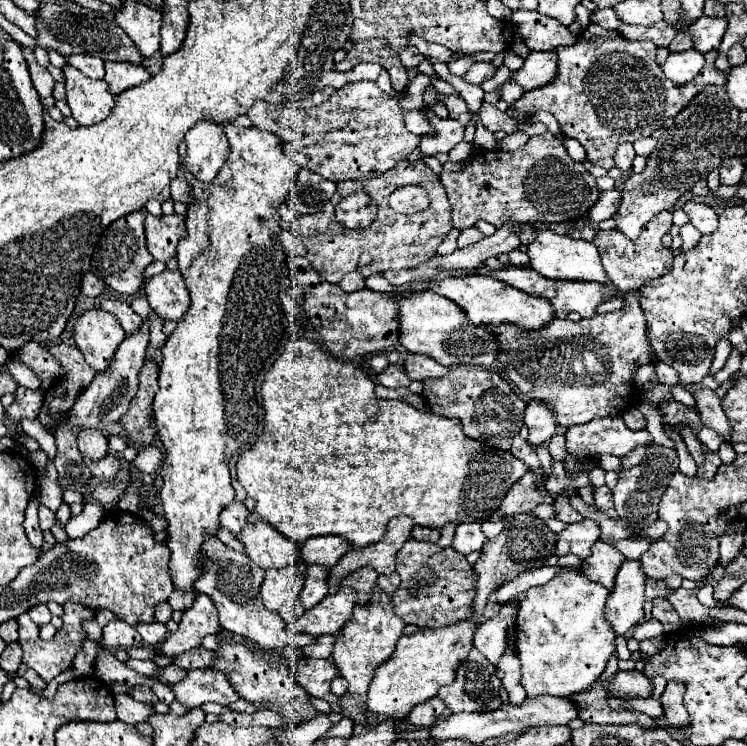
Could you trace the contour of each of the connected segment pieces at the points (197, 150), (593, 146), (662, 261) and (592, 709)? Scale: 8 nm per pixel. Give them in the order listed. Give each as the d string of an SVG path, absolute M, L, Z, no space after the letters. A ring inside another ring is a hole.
M200 120L200 124L190 128L184 142L188 146L188 156L184 158L186 168L190 168L198 180L212 182L228 160L228 138L224 124L214 124L214 120Z
M594 20L586 28L586 34L580 34L580 40L576 40L576 44L556 48L554 52L558 56L556 80L552 80L552 84L546 84L544 88L534 88L534 90L524 92L524 96L520 100L516 100L510 108L526 118L532 118L538 110L550 112L558 120L562 132L566 136L576 138L584 146L588 160L592 164L604 166L606 170L610 170L614 166L614 154L620 144L650 136L656 128L662 126L662 122L666 118L676 116L680 112L680 108L684 108L706 84L724 84L726 82L726 76L714 68L716 52L708 52L704 72L700 72L688 84L672 84L664 76L660 66L656 64L656 46L652 42L628 40L626 36L622 36L618 32L612 36L610 30L600 28Z
M660 212L650 224L644 224L638 240L628 240L628 236L624 236L624 232L616 232L614 230L600 230L600 228L592 228L592 226L580 226L574 224L568 228L568 234L572 238L584 238L588 242L594 242L602 264L604 264L604 272L608 274L608 284L612 284L616 288L616 296L624 298L626 294L638 292L638 288L652 280L658 278L658 274L666 274L672 268L672 250L662 246L662 236L670 230L672 226L672 214L670 212Z
M612 654L608 668L600 676L600 680L586 692L572 696L572 700L580 706L580 718L584 722L594 722L594 724L640 724L644 728L658 728L658 720L652 716L630 712L630 710L612 710L606 704L606 698L610 696L610 692L602 684L618 672L616 662L618 662L618 658L616 658L616 654Z

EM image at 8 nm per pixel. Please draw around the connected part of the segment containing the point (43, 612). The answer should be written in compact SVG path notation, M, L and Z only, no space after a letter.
M36 604L36 606L32 606L32 608L28 610L28 614L30 614L30 618L32 618L38 626L48 624L50 618L52 618L52 614L50 614L50 610L48 610L46 604Z

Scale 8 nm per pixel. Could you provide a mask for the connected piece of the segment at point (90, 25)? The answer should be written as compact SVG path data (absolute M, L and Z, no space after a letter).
M40 4L40 8L34 12L36 20L36 44L42 46L46 52L56 50L64 58L70 54L92 54L104 62L108 60L128 60L132 64L140 64L142 56L136 50L136 44L132 44L130 36L116 26L116 22L104 20L100 16L88 16L88 14L72 14L64 4Z

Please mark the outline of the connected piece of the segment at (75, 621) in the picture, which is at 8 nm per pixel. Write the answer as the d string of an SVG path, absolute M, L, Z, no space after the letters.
M68 602L64 606L64 624L50 642L42 638L22 642L24 662L28 662L28 666L34 668L44 682L50 682L60 672L72 666L72 660L80 650L80 642L86 638L80 622L90 618L94 618L94 610L88 610L82 604Z

